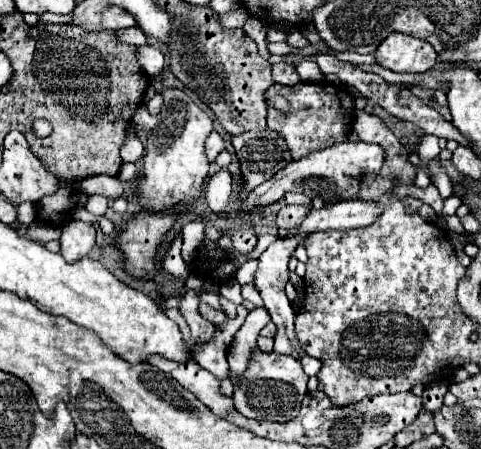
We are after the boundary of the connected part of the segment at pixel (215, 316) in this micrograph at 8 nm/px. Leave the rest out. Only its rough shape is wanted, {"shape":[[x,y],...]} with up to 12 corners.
{"shape":[[200,304],[200,314],[216,328],[222,326],[226,314],[208,304]]}

